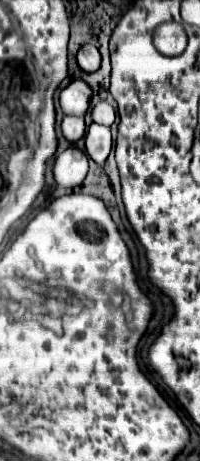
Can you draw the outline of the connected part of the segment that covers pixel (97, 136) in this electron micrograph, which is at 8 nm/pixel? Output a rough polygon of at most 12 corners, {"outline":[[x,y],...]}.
{"outline":[[91,124],[87,154],[103,164],[111,152],[111,130]]}

